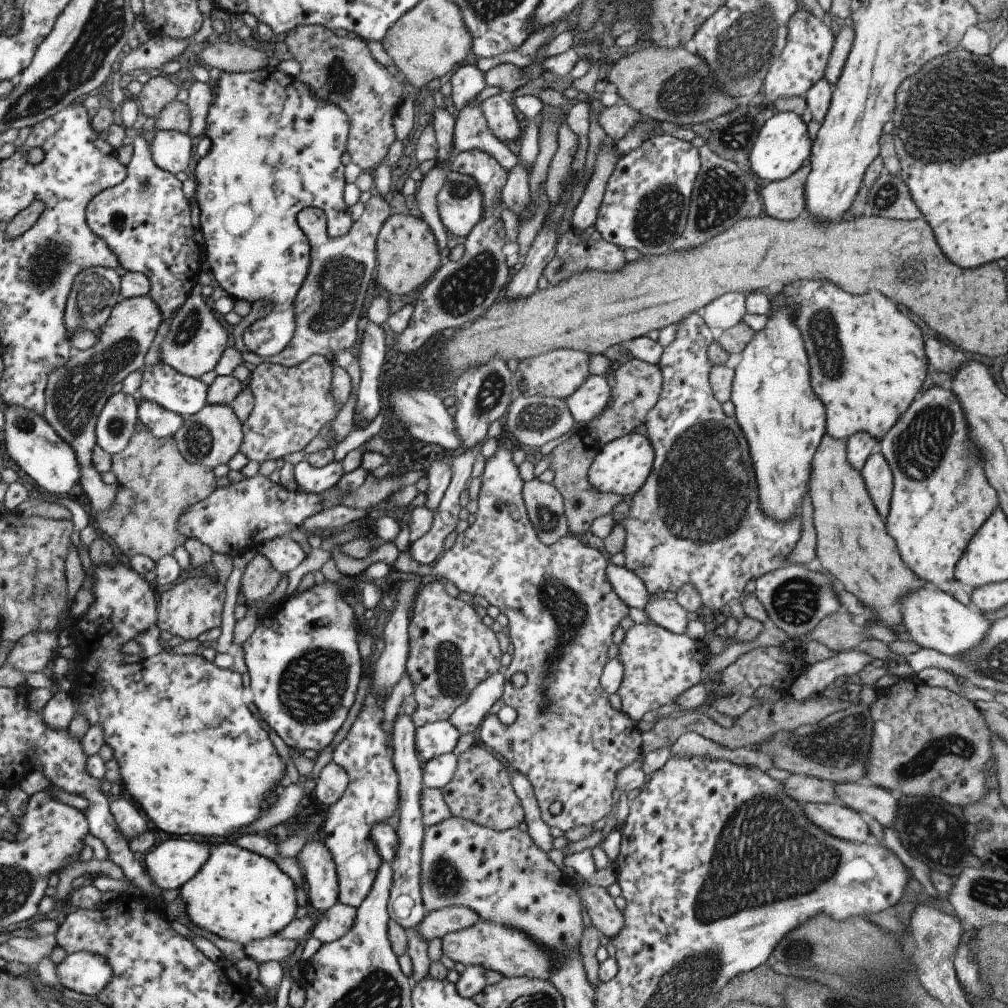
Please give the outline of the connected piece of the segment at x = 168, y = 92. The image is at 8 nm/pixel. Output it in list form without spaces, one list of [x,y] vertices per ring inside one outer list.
[[[158,72],[151,73],[150,77],[136,96],[142,114],[155,117],[165,104],[177,96],[178,88],[174,80]]]

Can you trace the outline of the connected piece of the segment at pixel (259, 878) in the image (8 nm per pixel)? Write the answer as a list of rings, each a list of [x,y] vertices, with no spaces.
[[[232,843],[213,844],[207,850],[209,856],[201,870],[178,888],[190,924],[246,945],[275,935],[295,918],[295,886],[275,862]]]

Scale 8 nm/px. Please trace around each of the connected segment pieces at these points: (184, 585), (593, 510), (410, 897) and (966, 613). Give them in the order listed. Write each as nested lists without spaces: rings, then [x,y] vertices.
[[[190,577],[157,595],[157,622],[159,630],[165,630],[181,640],[193,640],[202,632],[219,627],[223,608],[224,587],[215,578]]]
[[[572,435],[565,439],[548,453],[551,461],[547,468],[555,475],[552,485],[561,495],[563,516],[565,516],[567,530],[571,535],[585,534],[587,530],[590,530],[590,526],[595,518],[607,516],[607,514],[612,515],[612,509],[619,502],[629,501],[629,499],[618,494],[599,492],[587,482],[589,465],[597,453],[595,448],[591,447],[588,439],[581,438],[578,435]]]
[[[399,710],[392,724],[391,748],[393,749],[393,768],[397,772],[397,792],[399,792],[399,804],[395,816],[397,826],[393,828],[397,834],[397,850],[390,862],[392,883],[387,900],[387,914],[389,919],[397,922],[405,932],[413,931],[423,920],[425,906],[421,902],[419,894],[419,856],[421,856],[421,838],[423,838],[424,826],[421,824],[421,808],[419,808],[419,796],[421,796],[422,763],[417,758],[415,746],[413,746],[413,734],[415,726],[411,722],[411,716]]]
[[[923,587],[905,594],[899,600],[901,624],[920,648],[933,649],[947,656],[965,654],[977,644],[983,642],[985,632],[989,630],[992,620],[987,620],[981,611],[973,606],[964,606],[951,595],[933,587]]]

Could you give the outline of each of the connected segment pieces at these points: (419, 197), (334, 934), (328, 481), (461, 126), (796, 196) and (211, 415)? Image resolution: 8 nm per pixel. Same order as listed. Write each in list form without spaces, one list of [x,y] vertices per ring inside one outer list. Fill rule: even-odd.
[[[437,162],[423,176],[417,178],[417,188],[414,194],[414,199],[417,203],[417,208],[421,212],[421,217],[429,225],[437,250],[444,249],[447,244],[445,236],[446,228],[439,222],[439,217],[436,211],[436,194],[439,192],[445,175],[450,171],[450,164],[437,168]]]
[[[337,901],[335,906],[331,906],[329,910],[318,915],[317,921],[310,929],[308,936],[318,940],[320,944],[333,942],[349,930],[353,920],[355,920],[355,914],[357,914],[356,908],[343,906]]]
[[[304,460],[298,462],[293,467],[293,480],[295,480],[299,488],[303,488],[305,492],[315,494],[331,488],[342,475],[341,461],[331,461],[327,466],[313,468]]]
[[[486,86],[475,95],[475,104],[467,104],[454,114],[455,124],[451,144],[453,144],[453,157],[461,152],[481,150],[491,155],[508,173],[515,166],[516,155],[505,144],[497,142],[497,138],[487,128],[485,118],[479,110],[481,102],[499,93],[502,93],[501,88]]]
[[[800,166],[787,178],[765,182],[760,186],[759,194],[763,210],[767,216],[777,220],[794,220],[800,215],[806,215],[803,186],[811,166]]]
[[[205,404],[201,410],[189,417],[183,417],[177,432],[173,432],[173,440],[177,452],[188,463],[215,468],[218,464],[227,464],[229,458],[239,450],[241,444],[242,423],[237,420],[229,405]]]

